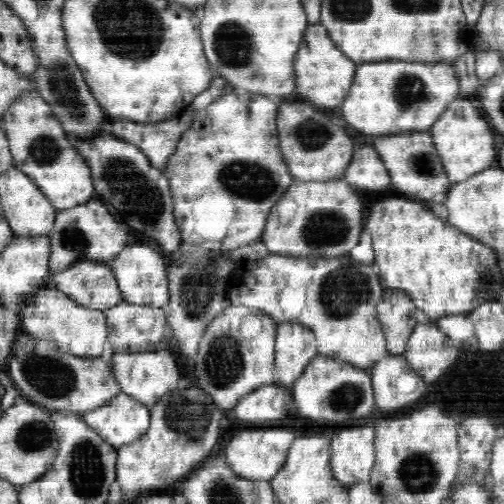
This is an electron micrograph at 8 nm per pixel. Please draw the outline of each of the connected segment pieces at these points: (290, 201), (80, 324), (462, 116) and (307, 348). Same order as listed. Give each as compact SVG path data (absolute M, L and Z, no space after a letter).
M342 177L326 181L295 179L284 196L273 206L260 240L269 254L336 257L349 254L360 240L362 200Z
M42 289L22 310L22 331L74 356L103 356L109 350L109 326L104 311L78 305L61 289Z
M446 107L444 114L427 131L432 133L433 144L436 145L445 172L453 183L461 183L480 174L485 168L495 166L494 132L490 122L482 118L478 108Z
M279 323L275 340L275 385L291 388L301 379L311 360L319 355L314 334L300 323Z

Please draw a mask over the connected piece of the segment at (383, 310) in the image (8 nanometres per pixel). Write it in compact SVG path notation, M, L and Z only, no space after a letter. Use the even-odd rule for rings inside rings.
M387 288L377 305L378 321L382 326L389 354L402 355L407 341L419 323L414 314L417 306L398 288Z

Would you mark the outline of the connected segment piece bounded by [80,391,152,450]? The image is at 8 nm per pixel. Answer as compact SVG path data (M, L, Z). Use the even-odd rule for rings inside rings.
M120 391L108 403L81 413L80 417L102 436L106 444L118 450L145 434L152 420L152 411L148 405Z

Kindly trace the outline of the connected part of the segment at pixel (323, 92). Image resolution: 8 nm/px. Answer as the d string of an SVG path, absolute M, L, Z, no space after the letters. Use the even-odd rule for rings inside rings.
M319 22L309 23L294 62L299 99L324 109L334 109L340 106L345 102L352 87L357 65L337 47L336 41L329 36L325 25Z

